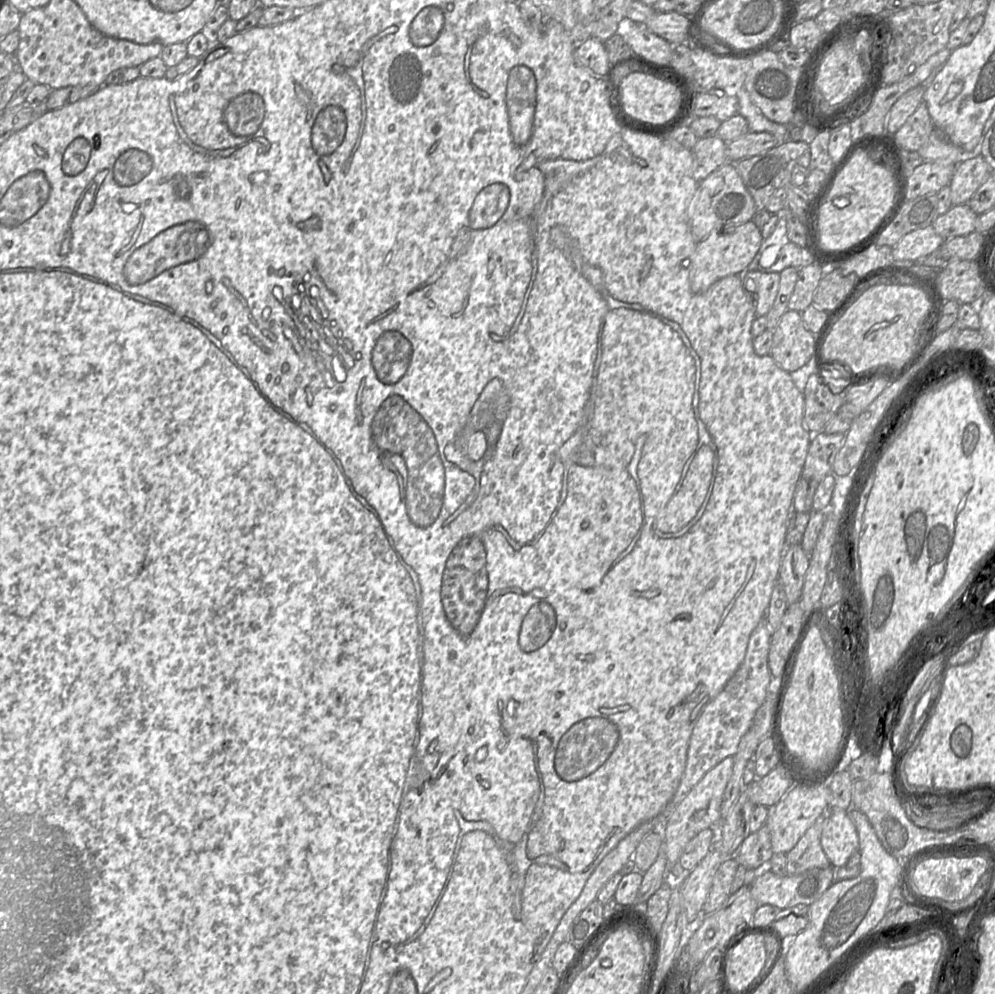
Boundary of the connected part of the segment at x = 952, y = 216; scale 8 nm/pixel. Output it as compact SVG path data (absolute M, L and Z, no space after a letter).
M955 205L945 214L937 216L932 226L944 241L975 231L978 215L967 205Z

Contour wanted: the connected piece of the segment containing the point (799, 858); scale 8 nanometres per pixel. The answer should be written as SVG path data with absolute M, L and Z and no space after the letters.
M827 810L807 829L797 844L786 853L787 874L799 875L809 869L832 867L821 846Z

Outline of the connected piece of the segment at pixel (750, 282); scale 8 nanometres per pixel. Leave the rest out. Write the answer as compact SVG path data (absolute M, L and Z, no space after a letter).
M746 270L741 276L744 289L751 296L757 316L766 316L777 296L780 274Z

